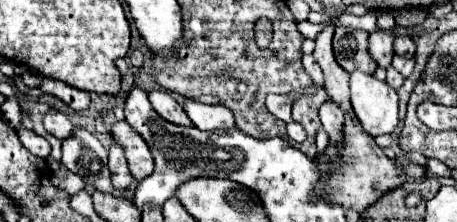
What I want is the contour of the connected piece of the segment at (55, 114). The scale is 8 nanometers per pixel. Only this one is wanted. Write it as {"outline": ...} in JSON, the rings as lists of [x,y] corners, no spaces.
{"outline":[[[56,109],[48,111],[48,115],[44,117],[44,129],[60,141],[72,137],[72,133],[74,133],[74,125],[70,123],[70,119]]]}

